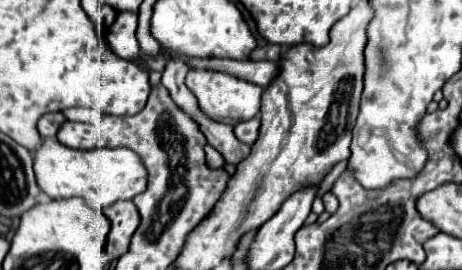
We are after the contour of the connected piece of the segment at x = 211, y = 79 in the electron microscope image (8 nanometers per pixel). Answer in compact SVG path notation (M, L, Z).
M190 69L186 75L186 87L196 95L200 109L204 109L204 113L210 119L222 121L222 123L238 123L238 121L246 121L252 119L260 113L260 97L262 97L262 87L248 83L244 79L236 79L228 73L220 73L220 71L206 71L206 69Z

